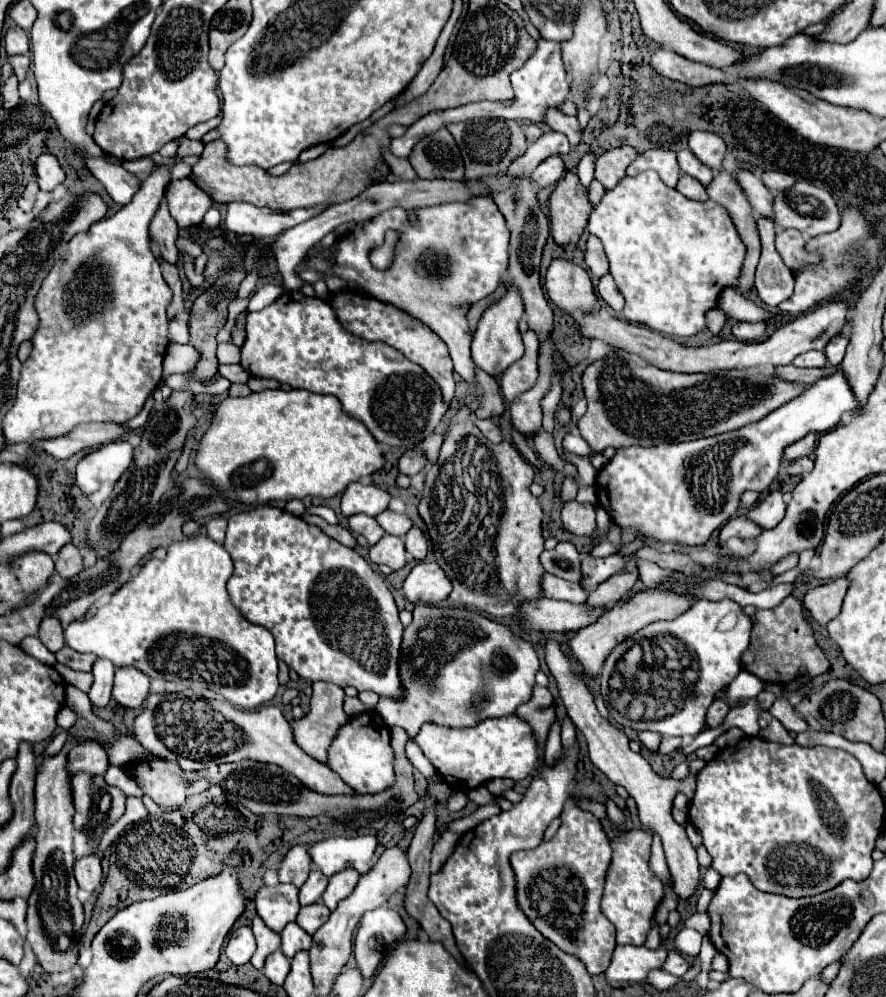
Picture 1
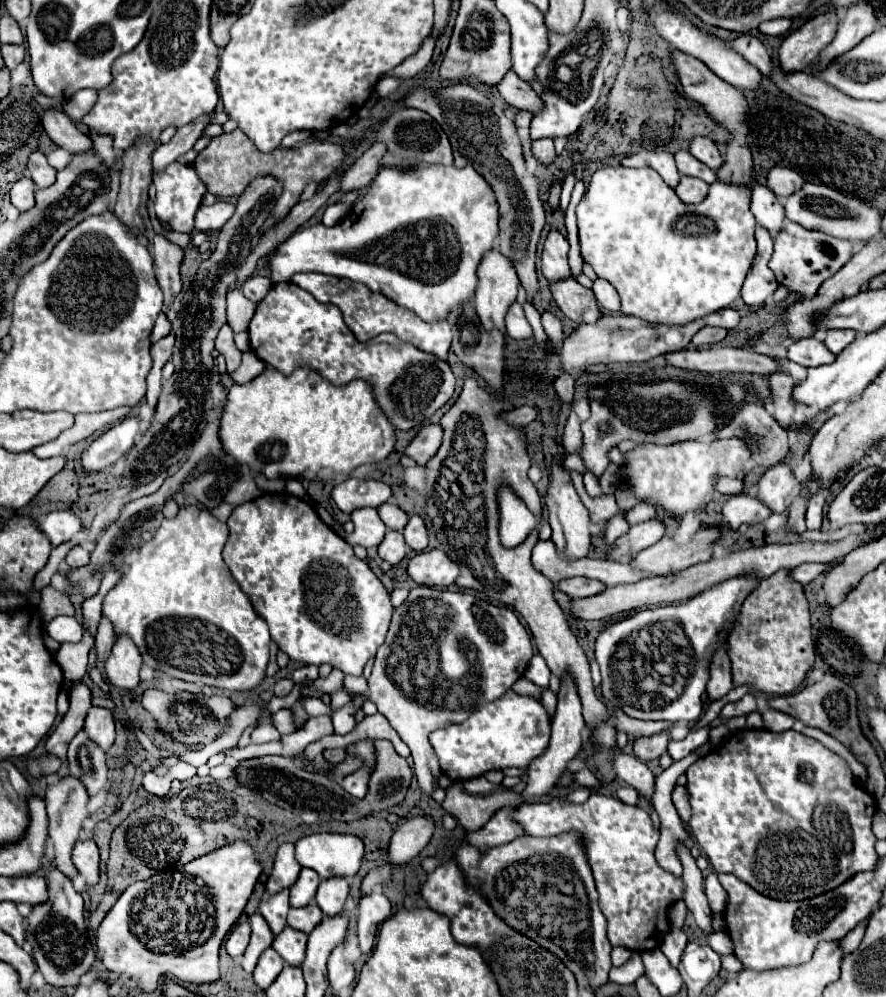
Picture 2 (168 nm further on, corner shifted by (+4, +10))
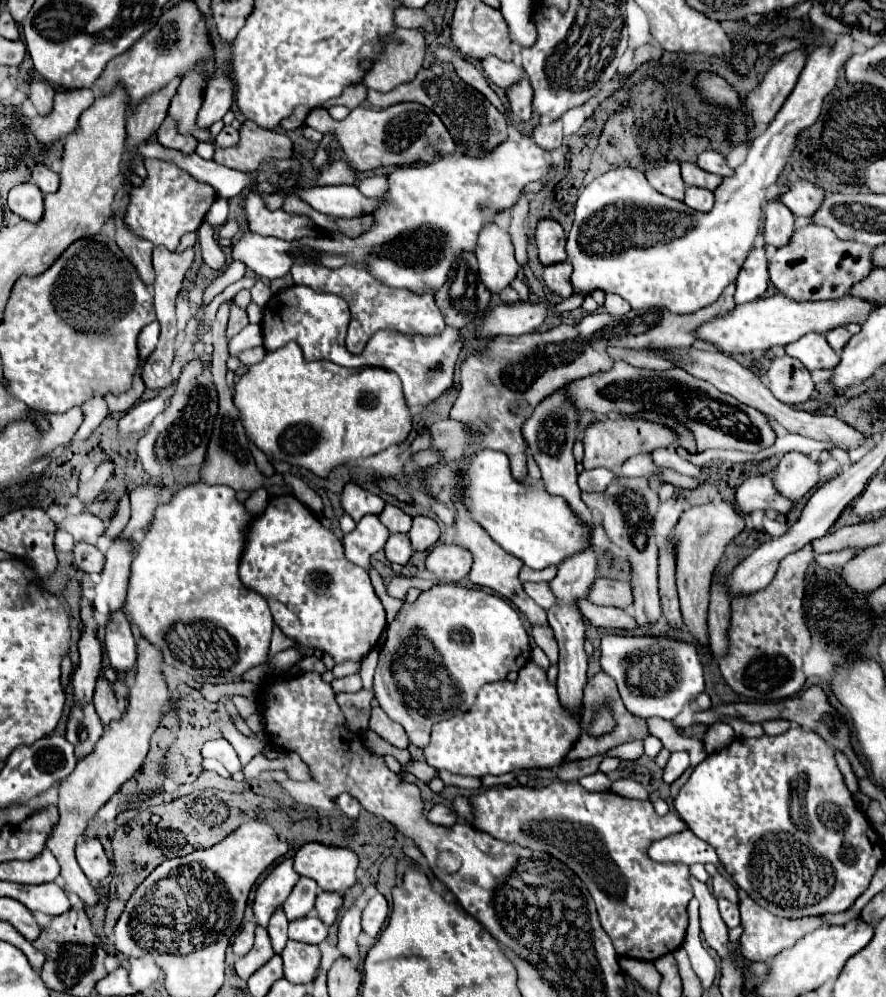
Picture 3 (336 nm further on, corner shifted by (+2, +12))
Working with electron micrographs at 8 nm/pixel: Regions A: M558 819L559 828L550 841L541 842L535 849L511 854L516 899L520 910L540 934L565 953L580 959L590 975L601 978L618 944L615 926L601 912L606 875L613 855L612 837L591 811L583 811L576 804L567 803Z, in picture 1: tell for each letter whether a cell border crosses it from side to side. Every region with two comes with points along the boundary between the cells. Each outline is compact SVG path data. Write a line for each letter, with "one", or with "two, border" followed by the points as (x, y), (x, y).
A: one

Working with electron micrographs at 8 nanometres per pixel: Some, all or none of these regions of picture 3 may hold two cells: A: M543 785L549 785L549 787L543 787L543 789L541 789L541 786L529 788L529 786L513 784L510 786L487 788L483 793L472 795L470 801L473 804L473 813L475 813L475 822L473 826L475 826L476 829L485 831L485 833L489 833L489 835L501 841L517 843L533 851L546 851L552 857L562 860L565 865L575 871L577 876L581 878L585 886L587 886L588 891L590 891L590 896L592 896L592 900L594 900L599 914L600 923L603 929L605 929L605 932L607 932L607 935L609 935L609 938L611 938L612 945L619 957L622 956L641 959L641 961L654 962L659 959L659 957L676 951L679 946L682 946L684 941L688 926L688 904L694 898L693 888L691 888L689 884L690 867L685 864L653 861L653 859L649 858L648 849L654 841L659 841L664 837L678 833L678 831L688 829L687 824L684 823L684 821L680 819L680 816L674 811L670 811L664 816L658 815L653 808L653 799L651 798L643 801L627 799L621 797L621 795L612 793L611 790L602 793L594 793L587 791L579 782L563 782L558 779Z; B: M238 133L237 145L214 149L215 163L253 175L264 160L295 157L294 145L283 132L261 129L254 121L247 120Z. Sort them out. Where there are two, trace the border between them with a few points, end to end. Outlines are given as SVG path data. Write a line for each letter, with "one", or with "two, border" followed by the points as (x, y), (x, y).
A: one
B: one

